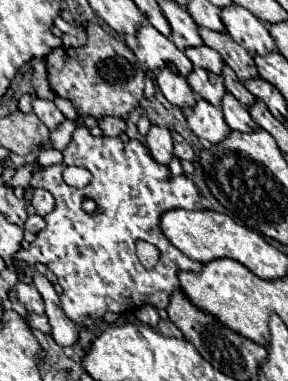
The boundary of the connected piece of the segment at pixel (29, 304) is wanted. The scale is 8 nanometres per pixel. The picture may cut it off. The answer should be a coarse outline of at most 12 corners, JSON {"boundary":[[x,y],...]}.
{"boundary":[[24,282],[16,284],[18,300],[32,312],[44,314],[40,292]]}

